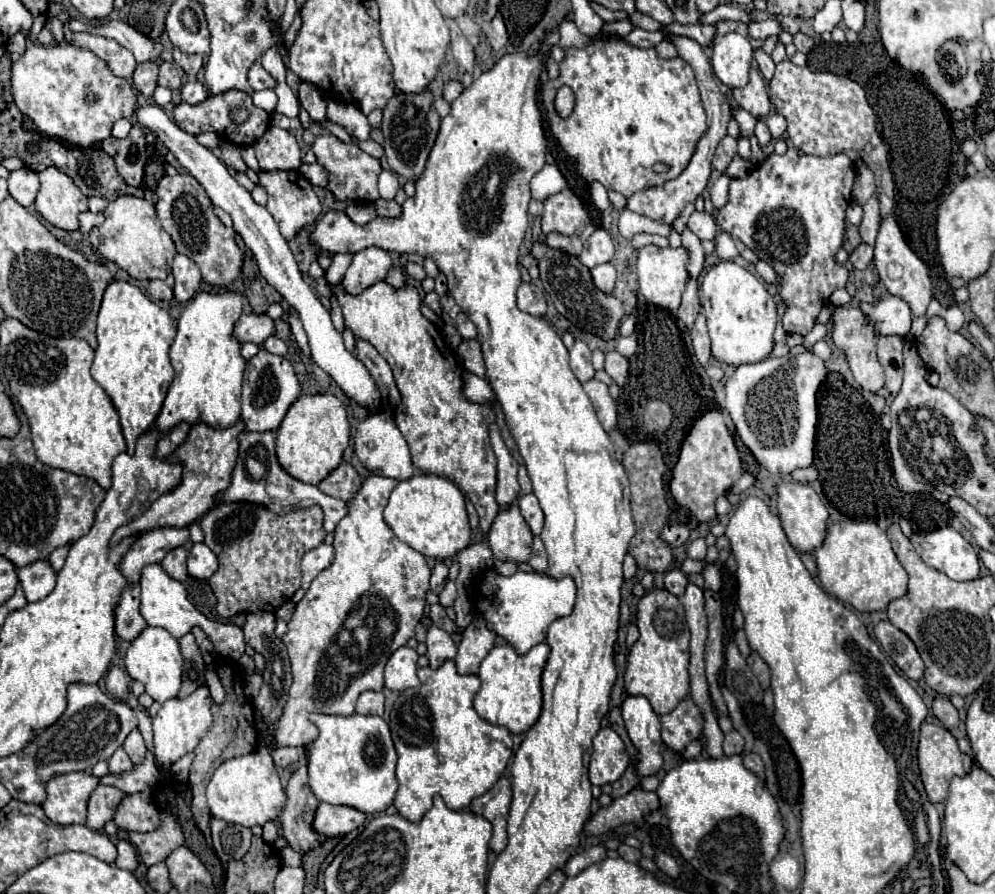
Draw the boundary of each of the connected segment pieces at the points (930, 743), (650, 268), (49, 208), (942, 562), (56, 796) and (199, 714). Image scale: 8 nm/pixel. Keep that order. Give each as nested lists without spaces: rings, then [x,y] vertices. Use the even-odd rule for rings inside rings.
[[[934,723],[922,725],[918,765],[926,795],[932,803],[944,803],[952,777],[964,775],[962,753],[954,735],[942,725]]]
[[[646,245],[646,247],[638,249],[638,261],[636,261],[638,283],[642,287],[640,293],[646,299],[646,303],[658,305],[660,309],[668,309],[670,313],[676,313],[676,309],[680,305],[682,291],[688,281],[686,261],[688,261],[688,253],[682,247],[680,249],[670,249],[670,247],[660,249],[656,245]]]
[[[48,167],[38,173],[40,175],[40,191],[34,201],[36,211],[54,227],[64,231],[76,231],[78,213],[88,211],[86,197],[72,183],[68,175],[58,171],[56,167]]]
[[[954,527],[918,533],[910,541],[926,565],[946,573],[950,579],[970,581],[978,577],[978,553]]]
[[[84,771],[56,775],[46,783],[46,801],[42,803],[42,809],[52,823],[84,823],[86,803],[96,787],[98,777]]]
[[[198,687],[186,699],[170,699],[170,701],[162,703],[162,709],[152,719],[152,723],[154,723],[154,755],[156,755],[158,765],[172,765],[180,757],[184,757],[186,753],[196,749],[198,741],[204,737],[204,733],[212,725],[212,713],[210,713],[212,703],[214,701],[210,697],[208,687]]]

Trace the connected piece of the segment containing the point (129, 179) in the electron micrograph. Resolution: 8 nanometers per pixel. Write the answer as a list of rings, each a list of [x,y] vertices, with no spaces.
[[[134,125],[126,139],[104,139],[102,149],[114,157],[118,173],[130,187],[138,187],[142,183],[146,165],[146,133],[140,125]]]

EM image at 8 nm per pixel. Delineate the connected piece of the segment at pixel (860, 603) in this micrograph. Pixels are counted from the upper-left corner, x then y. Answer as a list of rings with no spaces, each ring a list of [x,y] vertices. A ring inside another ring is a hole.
[[[874,521],[832,523],[824,545],[814,551],[814,557],[824,591],[842,603],[852,605],[860,613],[884,611],[890,601],[904,597],[908,591],[908,575],[896,559],[886,531],[882,531]]]

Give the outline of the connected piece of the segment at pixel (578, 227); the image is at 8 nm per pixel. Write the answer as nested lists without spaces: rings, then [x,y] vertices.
[[[564,189],[548,197],[544,201],[544,211],[540,217],[542,217],[542,231],[546,235],[552,231],[562,235],[580,235],[584,227],[590,223],[586,209],[570,189]]]

